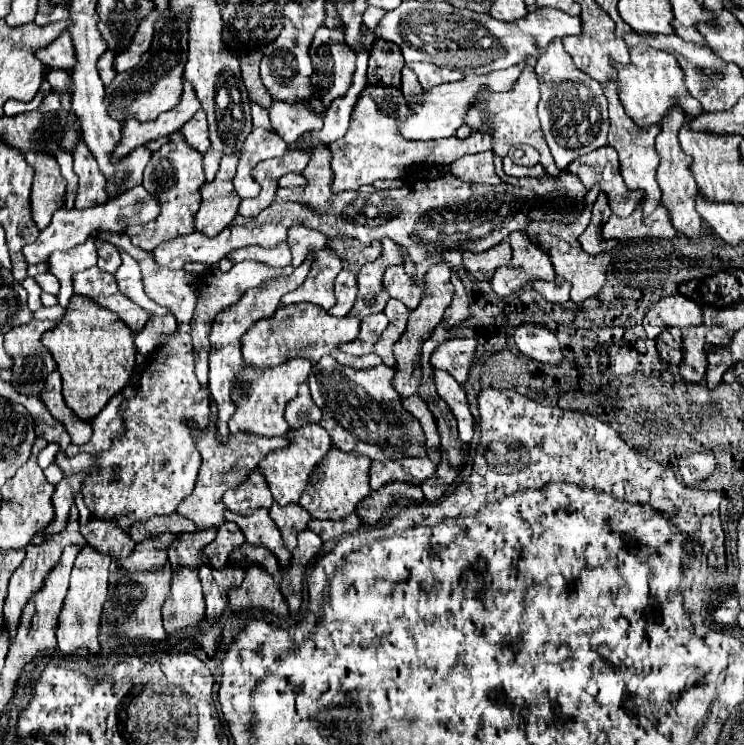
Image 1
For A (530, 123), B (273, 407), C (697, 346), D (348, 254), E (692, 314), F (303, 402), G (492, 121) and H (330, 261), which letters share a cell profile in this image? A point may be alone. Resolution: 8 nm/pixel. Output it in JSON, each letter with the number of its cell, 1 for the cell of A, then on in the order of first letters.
{"A":1,"B":2,"C":3,"D":4,"E":5,"F":6,"G":1,"H":7}

